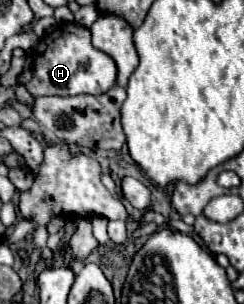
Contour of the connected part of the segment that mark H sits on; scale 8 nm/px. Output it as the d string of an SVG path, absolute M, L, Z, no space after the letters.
M79 23L59 25L51 35L39 41L31 57L33 57L33 77L25 87L33 97L49 97L49 95L69 97L81 93L99 95L109 91L117 83L115 61L107 53L93 47L91 29Z

